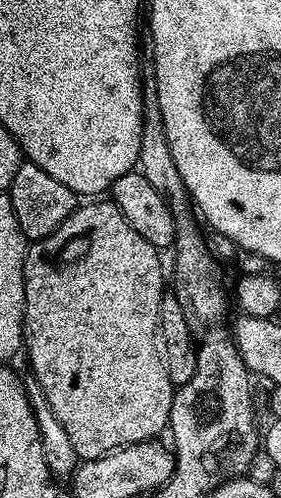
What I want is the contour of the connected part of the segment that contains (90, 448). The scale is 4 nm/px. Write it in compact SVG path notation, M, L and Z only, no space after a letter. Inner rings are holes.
M86 201L75 207L74 212L67 217L66 220L54 230L46 239L40 239L31 242L26 249L26 260L24 261L24 293L26 294L26 304L24 305L24 321L22 322L22 337L24 340L24 355L30 358L29 370L40 381L44 397L48 397L48 405L52 405L52 413L56 413L56 421L60 421L60 425L64 425L68 437L72 437L72 449L76 449L79 460L99 459L101 455L108 455L112 451L119 451L121 447L127 447L133 443L145 443L153 440L155 437L167 430L170 422L170 410L172 409L172 401L176 387L170 382L169 375L165 369L165 361L160 350L158 328L162 310L162 259L159 248L153 247L148 241L144 241L144 237L140 237L140 233L136 233L136 229L132 229L132 225L128 225L128 221L124 217L124 213L120 213L118 206L112 201L106 203L98 203L102 201Z

